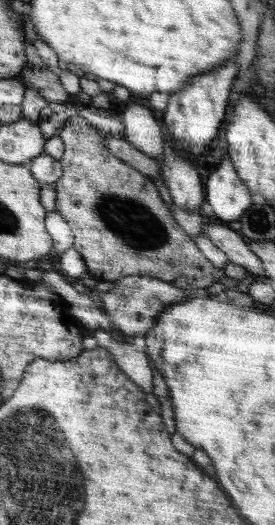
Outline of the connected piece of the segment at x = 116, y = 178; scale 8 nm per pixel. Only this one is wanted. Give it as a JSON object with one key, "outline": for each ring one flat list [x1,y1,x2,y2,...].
{"outline":[[75,115,67,120,65,126,61,128,58,135,64,142,64,153,58,160,61,163,63,174,61,178,59,178,59,182,55,184,55,191,57,192,55,209,61,216,63,216,63,218,65,218,65,220,67,220,69,226,72,228,71,232,73,232,74,236,74,246,72,248,81,254,81,257,83,257,83,260,85,261,87,271,96,281,101,282,105,280,107,282,113,282,120,278,125,278,126,276,143,275,171,283,175,288,184,289,186,291,192,288,205,289,211,286,214,282,219,282,221,276,224,276,222,269,217,269,213,263,199,251,194,239,191,238,191,236,188,236,180,227,180,224,174,220,173,214,171,214,171,209,165,202,163,202,155,184,152,183,150,178,141,175,136,169,133,169,132,166,129,166,120,158,113,156,108,151,107,145,104,143,104,138,106,138,105,133,96,127,93,127,86,118,81,115]]}

